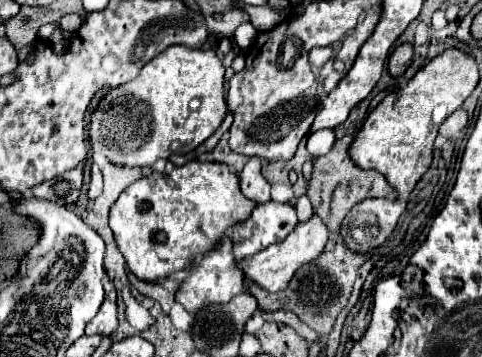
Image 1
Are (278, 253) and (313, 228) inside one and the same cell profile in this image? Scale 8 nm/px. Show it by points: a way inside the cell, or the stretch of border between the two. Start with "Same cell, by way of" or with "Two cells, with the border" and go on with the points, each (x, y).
Same cell, by way of (310, 237)

